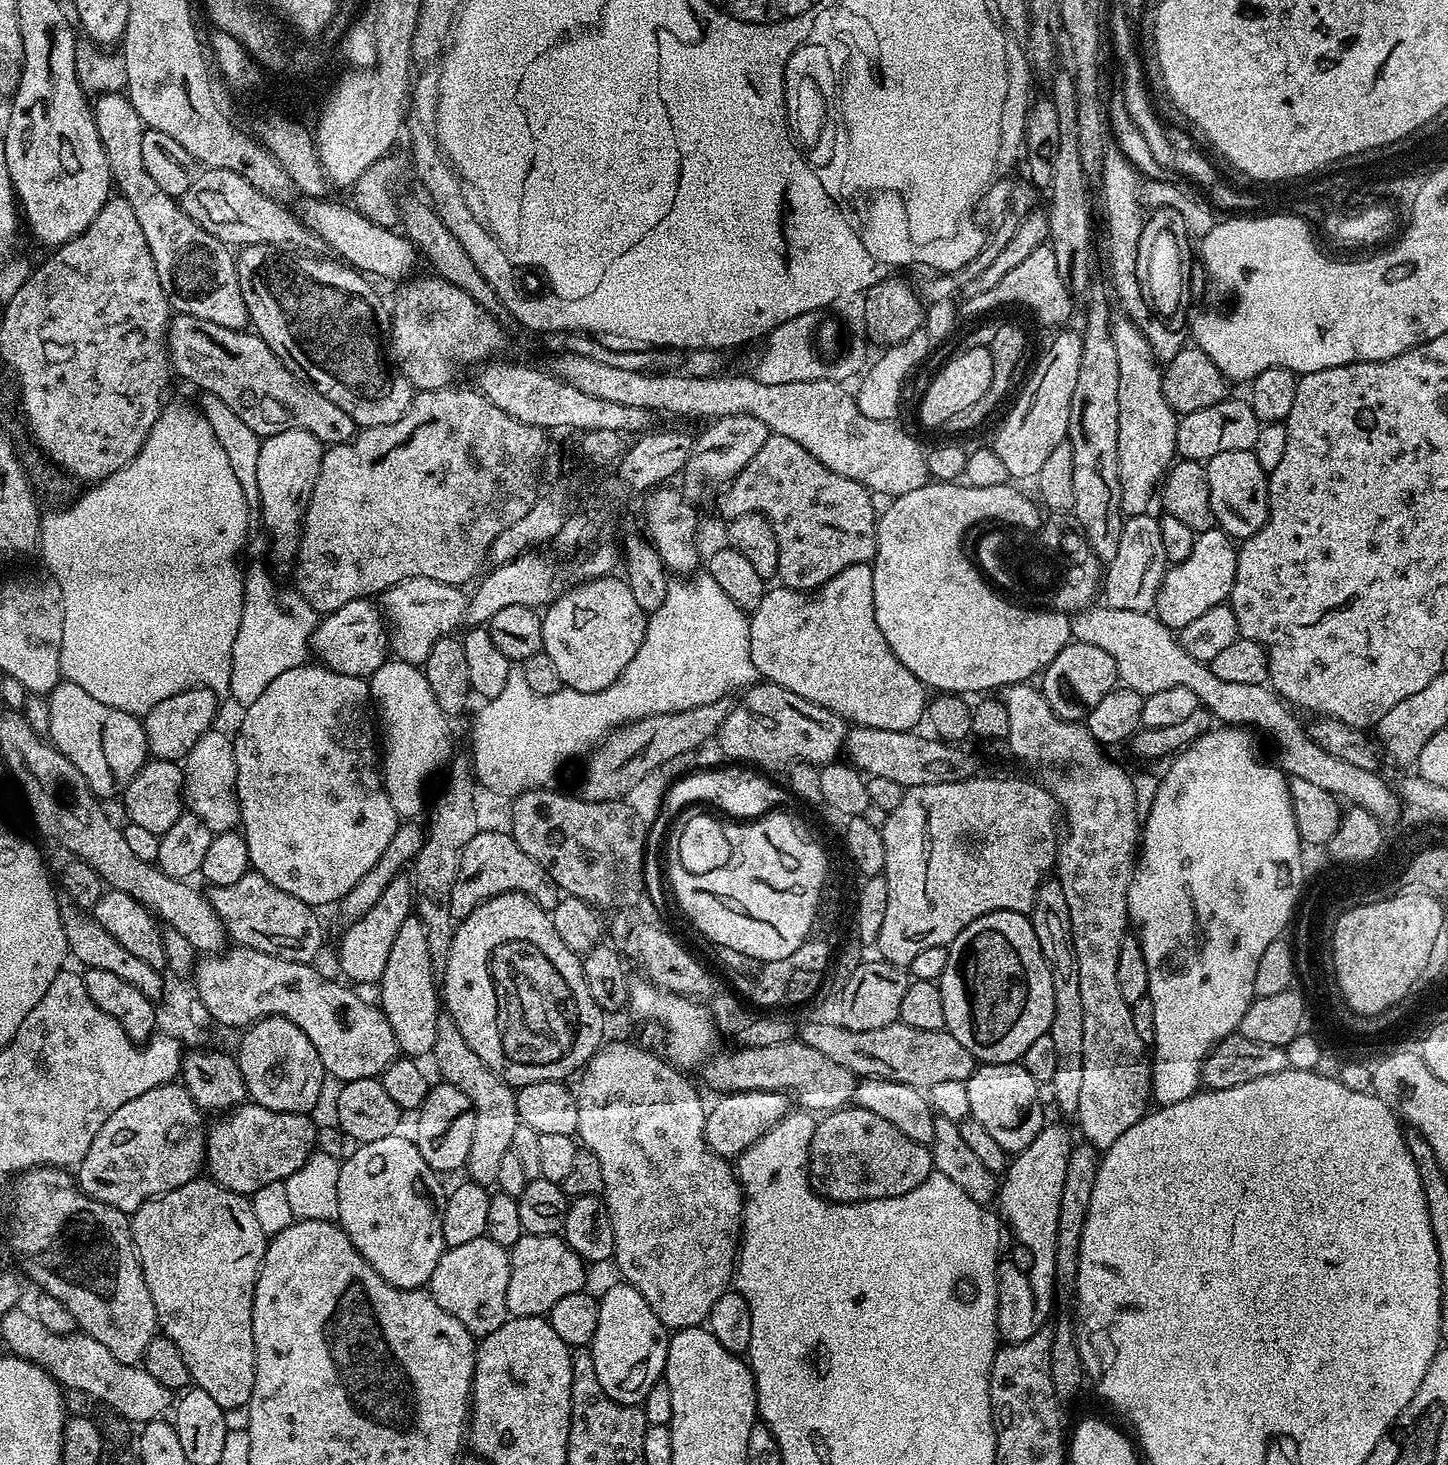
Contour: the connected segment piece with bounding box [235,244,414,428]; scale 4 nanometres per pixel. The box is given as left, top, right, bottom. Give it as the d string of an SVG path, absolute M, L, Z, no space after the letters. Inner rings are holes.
M275 244L243 245L239 249L235 261L238 286L241 287L241 294L245 300L251 327L256 335L264 339L266 346L270 346L270 350L274 350L274 354L283 362L286 370L290 370L290 374L294 374L302 382L306 382L311 388L318 390L318 394L323 394L324 397L330 398L330 402L334 402L334 406L340 407L341 410L346 410L346 414L350 414L350 418L354 418L354 422L360 428L373 428L374 426L382 426L386 422L394 422L410 406L414 389L412 383L405 376L399 375L395 371L392 371L393 373L388 372L389 365L386 363L385 353L384 356L380 353L380 344L376 341L375 330L372 329L376 324L376 307L380 304L380 296L368 285L370 280L367 275L357 272L355 268L349 268L346 263L341 262L339 259L320 259L324 258L316 254L305 254L299 250L285 250Z

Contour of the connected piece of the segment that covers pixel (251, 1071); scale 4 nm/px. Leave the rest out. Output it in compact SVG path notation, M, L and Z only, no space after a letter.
M263 1016L243 1029L240 1049L234 1052L236 1065L242 1070L244 1085L251 1103L261 1104L275 1112L311 1113L320 1100L326 1073L314 1042L281 1016Z

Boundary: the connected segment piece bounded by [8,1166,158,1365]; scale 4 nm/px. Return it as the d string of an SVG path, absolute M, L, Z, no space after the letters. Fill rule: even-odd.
M45 1166L43 1168L25 1168L23 1172L15 1177L16 1185L12 1188L12 1221L8 1224L8 1240L12 1243L14 1251L20 1255L19 1267L27 1276L33 1285L40 1287L41 1293L58 1298L74 1314L76 1327L84 1335L102 1342L114 1358L127 1364L139 1365L145 1359L147 1347L150 1346L152 1339L158 1335L158 1325L156 1323L156 1311L154 1310L154 1298L150 1298L150 1290L146 1286L146 1278L140 1269L140 1260L136 1256L136 1248L132 1245L132 1225L129 1217L125 1213L115 1209L106 1202L98 1201L94 1197L88 1196L81 1188L77 1187L77 1181L74 1179L71 1171L62 1168L53 1168Z

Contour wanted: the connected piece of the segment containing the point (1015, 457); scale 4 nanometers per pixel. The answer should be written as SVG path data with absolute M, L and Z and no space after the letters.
M1066 330L1057 331L1048 349L1041 354L1032 377L1025 382L1020 397L1013 402L1008 417L1001 422L996 441L991 441L990 447L1005 464L1009 477L1031 481L1038 470L1042 470L1054 446L1067 441L1070 398L1074 398L1074 385L1078 382L1081 333L1062 331Z

